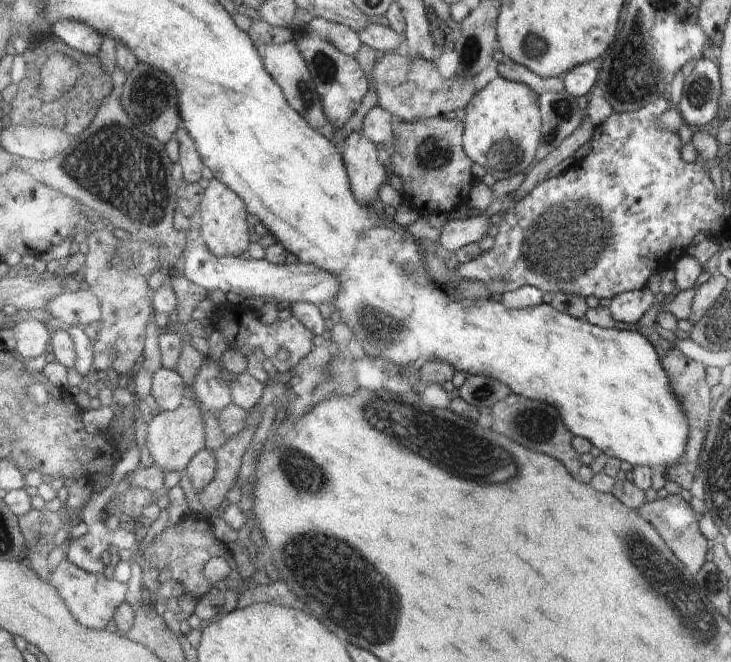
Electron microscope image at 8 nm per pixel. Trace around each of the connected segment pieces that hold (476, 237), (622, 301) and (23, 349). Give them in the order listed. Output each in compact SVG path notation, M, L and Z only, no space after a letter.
M486 214L449 221L441 231L439 243L444 252L456 252L470 243L480 243L492 225Z
M648 288L624 291L611 300L608 310L620 322L638 323L640 318L656 304L656 296Z
M32 317L32 320L13 319L15 325L16 340L18 340L19 356L26 356L27 361L47 354L52 351L52 339L54 331L45 320L38 320Z

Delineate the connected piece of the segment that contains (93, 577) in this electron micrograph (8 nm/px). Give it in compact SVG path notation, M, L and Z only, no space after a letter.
M67 556L53 571L51 583L59 590L59 594L76 618L89 629L108 629L113 627L117 610L126 602L128 583L110 579L106 574L94 574L81 566L70 562Z

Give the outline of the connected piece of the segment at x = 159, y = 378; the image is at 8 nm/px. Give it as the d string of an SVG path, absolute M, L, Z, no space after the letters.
M162 367L153 380L153 398L161 410L174 411L187 404L186 380L177 371Z

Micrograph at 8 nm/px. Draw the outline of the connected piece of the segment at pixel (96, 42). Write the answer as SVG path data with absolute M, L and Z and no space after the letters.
M60 20L54 24L53 34L60 34L60 38L72 48L84 54L98 54L104 42L104 34L98 32L92 24L82 20Z

